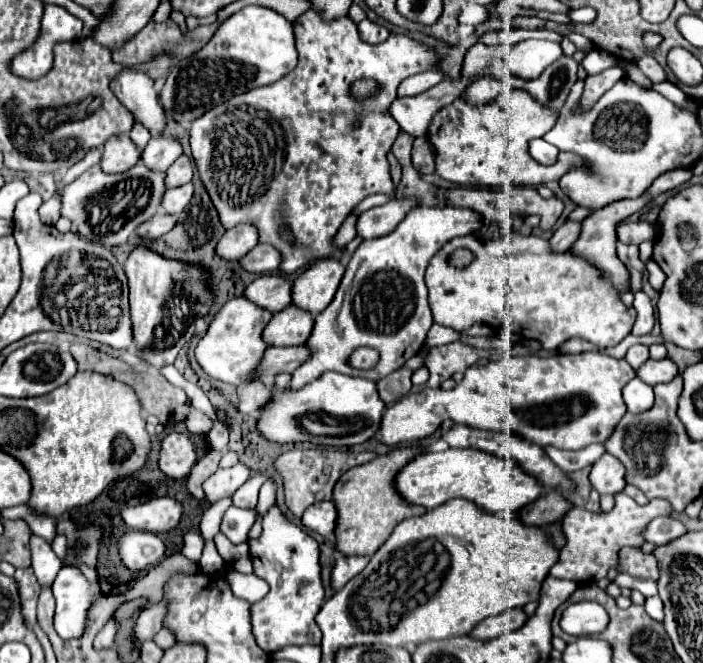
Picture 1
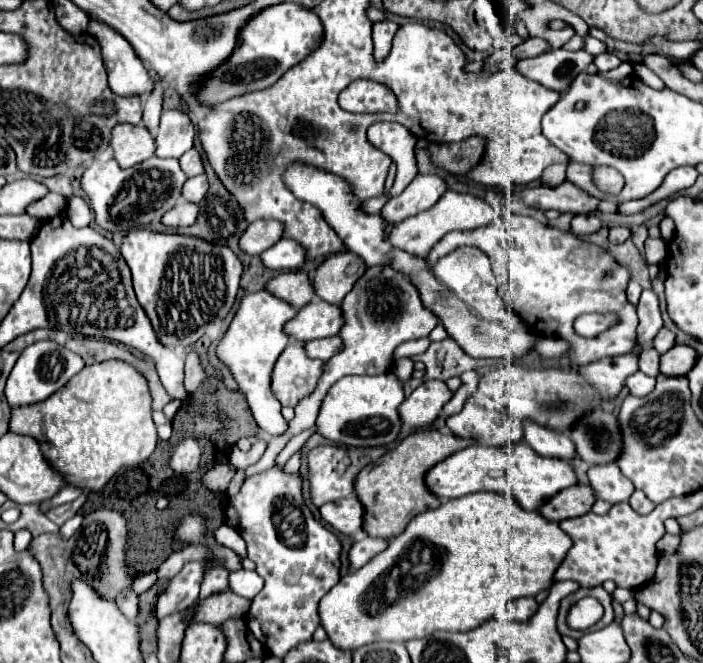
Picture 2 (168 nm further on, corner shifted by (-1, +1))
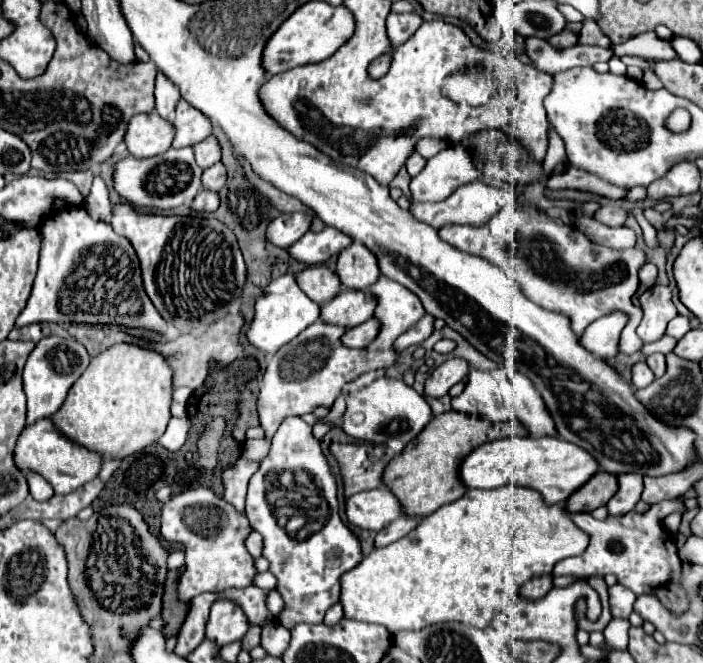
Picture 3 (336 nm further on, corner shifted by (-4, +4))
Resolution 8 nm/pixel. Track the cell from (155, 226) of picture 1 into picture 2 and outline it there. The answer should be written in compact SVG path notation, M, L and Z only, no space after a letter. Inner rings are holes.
M180 202L170 212L166 212L162 216L162 224L166 224L166 226L190 226L198 218L198 212L200 212L198 204Z

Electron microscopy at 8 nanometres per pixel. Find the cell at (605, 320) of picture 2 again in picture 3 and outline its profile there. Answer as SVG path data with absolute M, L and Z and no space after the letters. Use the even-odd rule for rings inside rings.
M613 311L607 317L593 321L589 329L579 337L579 343L583 349L587 349L593 355L599 355L601 359L617 355L617 341L621 335L621 329L627 325L627 315L621 311Z

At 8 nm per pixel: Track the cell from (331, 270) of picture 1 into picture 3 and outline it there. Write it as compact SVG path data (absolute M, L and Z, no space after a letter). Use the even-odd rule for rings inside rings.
M353 241L339 253L335 273L341 279L343 287L365 291L373 281L377 281L379 267L373 253L369 253L365 245Z

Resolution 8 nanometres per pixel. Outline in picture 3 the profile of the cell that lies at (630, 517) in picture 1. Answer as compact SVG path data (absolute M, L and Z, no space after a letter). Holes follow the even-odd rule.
M671 499L671 501L661 501L661 503L651 505L651 509L647 513L629 511L619 517L609 515L603 521L595 519L591 513L573 513L571 521L589 535L589 545L583 555L559 561L553 569L553 575L555 577L557 575L575 575L575 577L585 579L591 575L605 577L605 575L613 573L619 579L619 583L629 587L635 595L653 591L675 613L685 611L687 609L685 591L679 583L679 571L675 571L675 567L673 567L673 563L677 559L677 555L673 551L675 543L671 543L673 535L669 533L669 537L667 537L667 529L663 529L663 525L661 525L661 519L665 515L669 515L673 511L683 511L685 509L683 505L685 505L683 499ZM667 549L669 549L669 559L667 559ZM679 593L681 593L681 597L679 597ZM671 599L675 599L675 603L669 603Z

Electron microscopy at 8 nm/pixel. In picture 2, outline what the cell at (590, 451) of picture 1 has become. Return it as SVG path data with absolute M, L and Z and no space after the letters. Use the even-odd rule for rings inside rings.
M524 420L524 442L540 456L560 460L572 460L576 456L574 442L568 432L550 432L550 428L542 428L540 424L534 424L534 420Z

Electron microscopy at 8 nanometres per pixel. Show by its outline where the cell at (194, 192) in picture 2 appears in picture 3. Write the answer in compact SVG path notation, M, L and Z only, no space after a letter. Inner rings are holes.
M217 163L217 165L209 167L209 169L205 169L203 175L201 175L201 183L209 191L219 191L225 185L225 179L227 179L227 175L225 175L223 163Z

